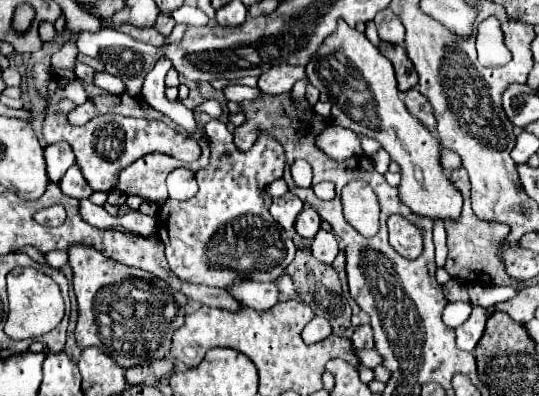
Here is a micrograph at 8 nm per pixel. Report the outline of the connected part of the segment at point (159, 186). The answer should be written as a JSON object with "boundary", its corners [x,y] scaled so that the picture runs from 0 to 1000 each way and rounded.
{"boundary":[[[276,389],[250,404],[224,434],[217,480],[224,480],[228,490],[262,490],[280,510],[302,510],[310,500],[306,449],[317,429],[343,419],[354,434],[365,434],[384,414],[388,414],[384,389],[373,389],[365,409],[332,409],[306,389]]]}

